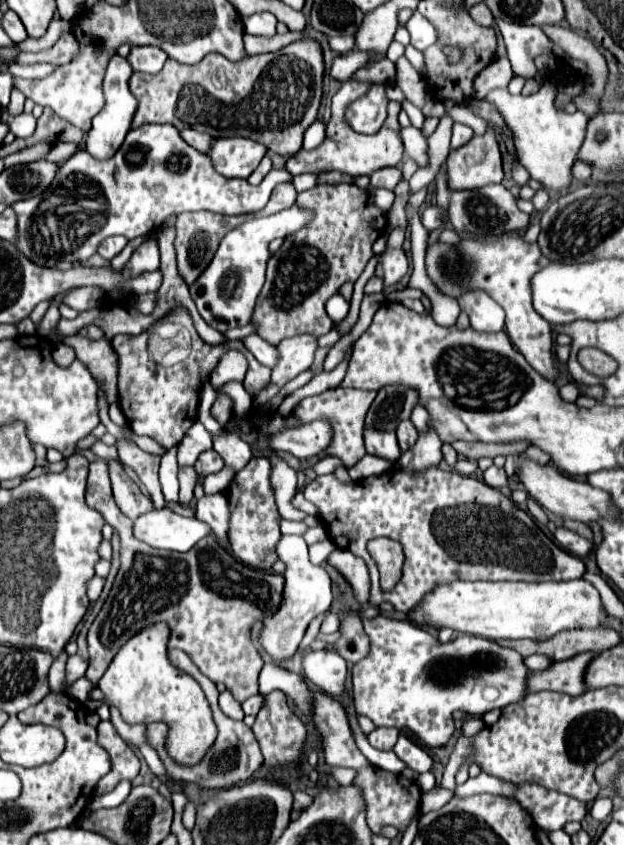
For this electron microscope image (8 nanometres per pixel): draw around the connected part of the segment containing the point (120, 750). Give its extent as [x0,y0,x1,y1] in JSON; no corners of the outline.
[95,721,139,795]

